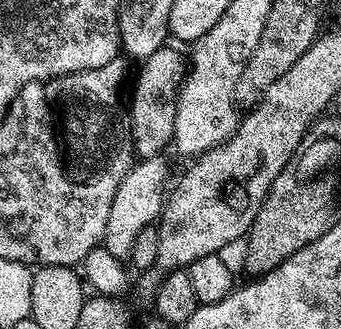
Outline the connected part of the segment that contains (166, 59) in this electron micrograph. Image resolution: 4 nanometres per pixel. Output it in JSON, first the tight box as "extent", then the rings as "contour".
{"extent":[128,45,187,160],"contour":[[[170,45],[156,49],[148,58],[141,60],[138,80],[134,83],[134,92],[128,95],[128,114],[130,128],[134,138],[134,153],[139,160],[151,159],[153,155],[162,155],[165,147],[171,146],[176,125],[176,101],[178,91],[186,79],[187,60]]]}

